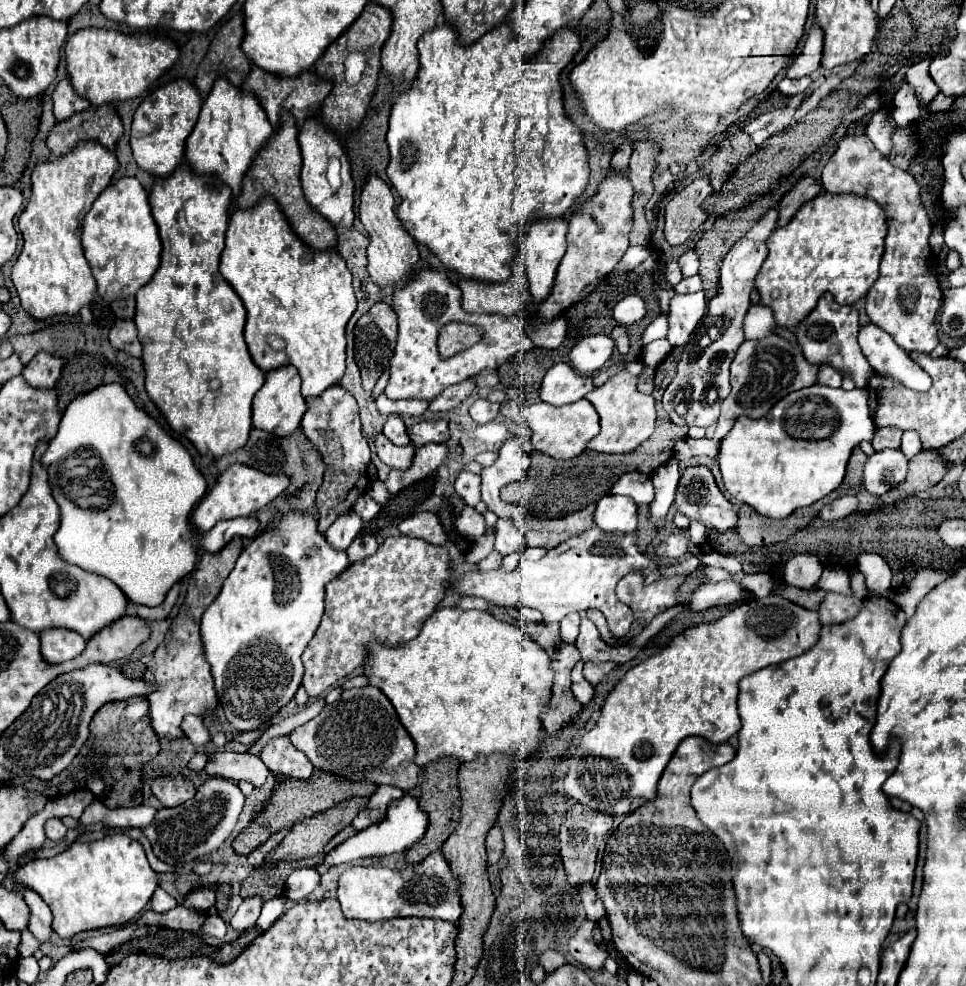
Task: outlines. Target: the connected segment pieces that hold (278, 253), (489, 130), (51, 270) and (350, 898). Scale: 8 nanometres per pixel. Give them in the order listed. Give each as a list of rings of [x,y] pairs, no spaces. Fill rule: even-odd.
[[[262,198],[264,202],[252,206],[250,210],[236,210],[230,216],[228,232],[226,232],[226,248],[220,260],[222,278],[238,292],[244,308],[246,308],[246,326],[244,338],[250,350],[250,356],[258,368],[274,370],[284,364],[292,364],[298,368],[302,376],[302,396],[318,396],[332,384],[338,384],[346,370],[346,336],[344,328],[350,316],[356,310],[356,298],[352,290],[352,274],[346,268],[346,260],[338,254],[336,248],[328,250],[312,250],[308,244],[300,242],[294,236],[292,226],[288,226],[286,216],[278,208],[272,198]],[[278,334],[284,338],[286,348],[276,352],[268,346],[266,336]]]
[[[504,20],[490,32],[486,32],[480,40],[470,46],[462,46],[458,40],[458,30],[452,24],[440,22],[432,30],[428,30],[420,38],[420,68],[416,82],[400,92],[390,110],[390,130],[388,130],[388,146],[390,146],[390,166],[386,170],[392,186],[402,196],[402,206],[398,210],[398,220],[402,222],[404,230],[412,234],[412,238],[424,246],[428,246],[440,262],[458,272],[462,278],[468,280],[482,280],[482,282],[504,282],[512,276],[514,256],[516,256],[516,242],[520,240],[522,226],[540,220],[540,218],[560,218],[568,212],[574,200],[584,192],[588,184],[588,150],[582,140],[582,130],[566,116],[564,100],[562,100],[562,86],[560,86],[560,72],[572,62],[574,54],[580,50],[582,30],[598,30],[598,26],[564,26],[556,34],[552,34],[536,54],[528,54],[522,48],[522,40],[510,20]]]
[[[94,140],[76,144],[62,156],[50,156],[32,170],[32,196],[18,216],[18,228],[24,244],[12,266],[12,282],[22,300],[22,308],[38,318],[56,314],[78,314],[96,294],[96,280],[84,258],[80,244],[84,214],[90,210],[100,192],[110,184],[118,170],[116,154]]]
[[[436,852],[418,864],[410,864],[406,876],[402,870],[390,870],[390,868],[364,868],[364,866],[348,868],[340,876],[338,900],[342,904],[342,912],[346,918],[374,922],[386,918],[422,916],[458,924],[462,916],[460,886],[462,884],[458,876],[454,876],[454,872],[450,870],[450,862],[446,862],[444,854]]]

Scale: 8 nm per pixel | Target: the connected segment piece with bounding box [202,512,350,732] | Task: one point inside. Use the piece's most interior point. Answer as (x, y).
(254, 633)

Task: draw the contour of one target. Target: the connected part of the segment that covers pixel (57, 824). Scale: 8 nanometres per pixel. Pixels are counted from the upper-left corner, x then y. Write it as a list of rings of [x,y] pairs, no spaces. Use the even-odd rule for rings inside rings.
[[[50,818],[50,820],[46,822],[46,836],[48,836],[50,840],[60,842],[60,840],[66,836],[66,832],[68,832],[68,828],[62,824],[60,818]]]

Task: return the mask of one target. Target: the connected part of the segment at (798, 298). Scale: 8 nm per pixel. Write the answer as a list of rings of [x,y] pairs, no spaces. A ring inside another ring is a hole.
[[[820,194],[814,200],[806,202],[796,216],[788,222],[788,226],[776,228],[768,238],[768,258],[764,260],[760,272],[756,274],[754,286],[760,294],[760,304],[768,306],[774,314],[774,320],[780,328],[796,330],[802,318],[810,314],[810,310],[816,306],[818,298],[824,292],[830,292],[840,304],[854,304],[860,300],[868,288],[878,278],[880,260],[884,254],[884,238],[886,238],[886,218],[884,210],[868,198],[858,196],[830,196]]]

